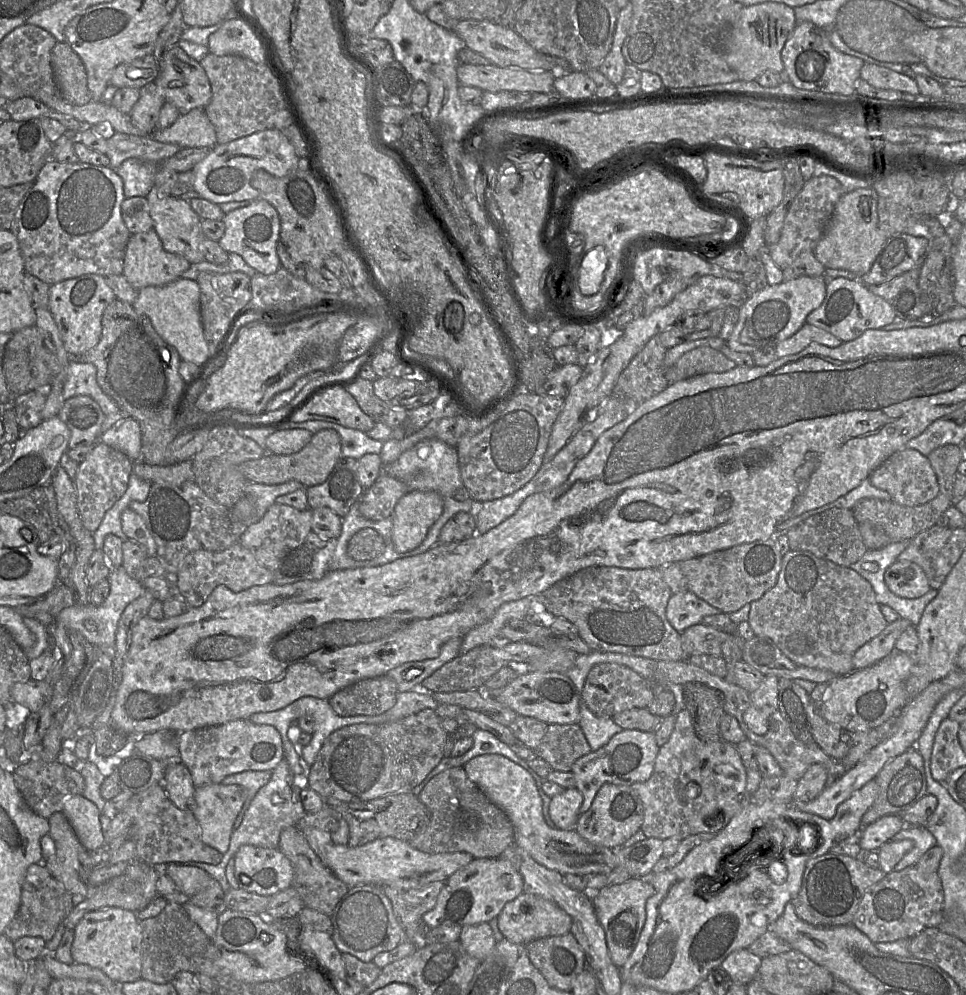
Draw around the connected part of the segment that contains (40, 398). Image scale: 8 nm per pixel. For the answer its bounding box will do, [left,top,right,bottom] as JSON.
[15,384,51,432]

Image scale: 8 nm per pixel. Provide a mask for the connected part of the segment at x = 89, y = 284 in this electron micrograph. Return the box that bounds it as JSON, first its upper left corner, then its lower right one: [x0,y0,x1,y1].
[48,274,116,355]

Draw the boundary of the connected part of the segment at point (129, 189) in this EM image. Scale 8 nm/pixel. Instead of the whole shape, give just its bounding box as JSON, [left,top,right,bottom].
[117,158,161,198]

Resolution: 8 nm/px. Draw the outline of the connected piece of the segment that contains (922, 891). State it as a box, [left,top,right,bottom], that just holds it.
[852,865,944,944]

